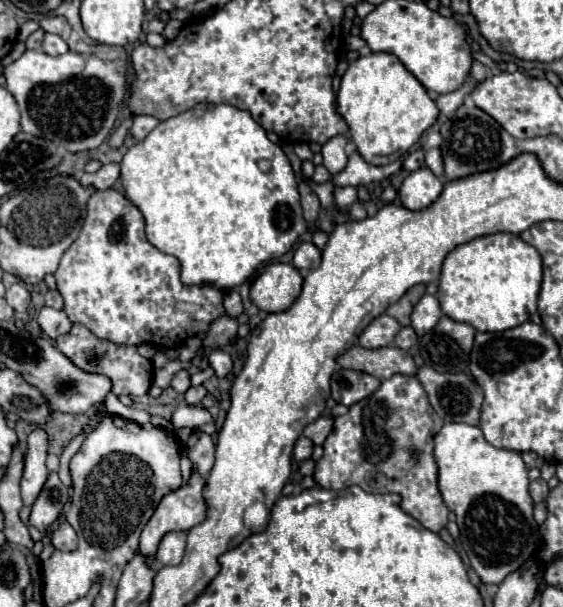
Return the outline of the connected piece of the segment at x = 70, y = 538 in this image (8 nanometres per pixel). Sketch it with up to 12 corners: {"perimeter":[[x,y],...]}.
{"perimeter":[[62,521],[52,535],[42,537],[60,551],[78,547],[76,531]]}

